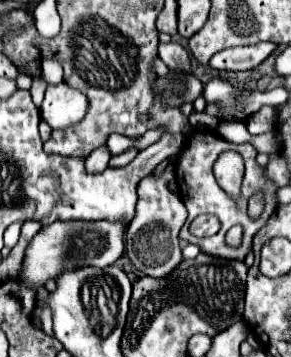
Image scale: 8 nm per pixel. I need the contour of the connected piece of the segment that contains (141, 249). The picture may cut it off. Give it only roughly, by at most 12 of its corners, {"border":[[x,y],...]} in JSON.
{"border":[[174,167],[138,185],[126,231],[130,263],[166,279],[182,261],[182,199]]}

